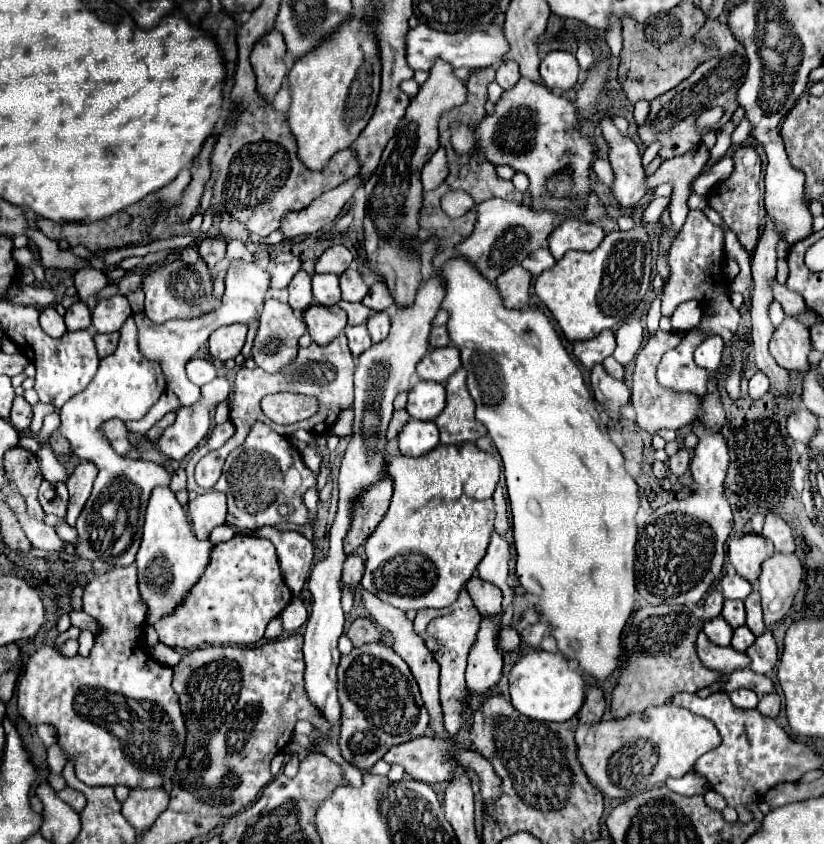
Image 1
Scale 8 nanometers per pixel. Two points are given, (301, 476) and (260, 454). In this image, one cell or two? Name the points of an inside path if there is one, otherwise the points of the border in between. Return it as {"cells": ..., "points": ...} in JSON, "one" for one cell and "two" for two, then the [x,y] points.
{"cells":"one","points":[[295,478],[283,487]]}

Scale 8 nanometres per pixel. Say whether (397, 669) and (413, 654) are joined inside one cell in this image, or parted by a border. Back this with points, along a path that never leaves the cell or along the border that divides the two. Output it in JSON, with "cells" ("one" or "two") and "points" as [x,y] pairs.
{"cells":"two","points":[[390,641],[392,648],[409,665],[411,673],[415,677],[415,681],[417,681],[423,703],[429,714],[428,727]]}

